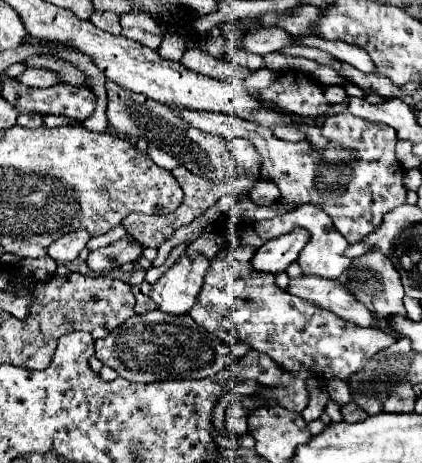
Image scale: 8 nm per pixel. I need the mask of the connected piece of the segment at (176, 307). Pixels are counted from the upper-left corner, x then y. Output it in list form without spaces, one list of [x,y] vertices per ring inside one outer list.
[[[203,256],[181,258],[171,266],[151,290],[151,300],[157,304],[157,310],[165,314],[187,314],[197,294],[201,292],[203,276],[209,268],[209,262]]]

